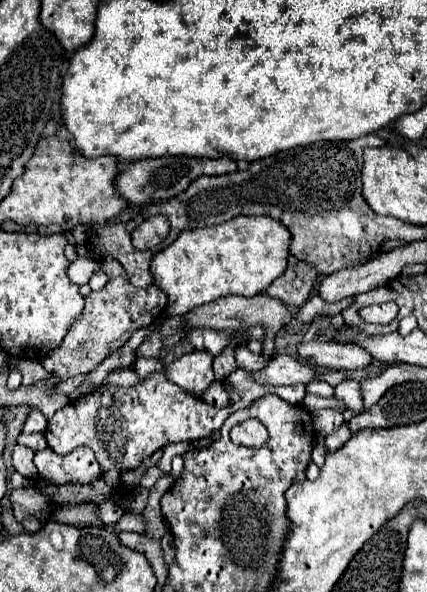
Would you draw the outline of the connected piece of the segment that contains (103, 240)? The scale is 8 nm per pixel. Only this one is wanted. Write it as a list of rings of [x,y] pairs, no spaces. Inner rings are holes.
[[[132,222],[126,224],[106,224],[102,228],[92,228],[88,236],[88,244],[94,250],[94,260],[100,260],[104,254],[114,256],[124,270],[128,272],[130,284],[136,288],[148,288],[152,284],[150,274],[150,258],[156,250],[140,252],[130,242]]]

